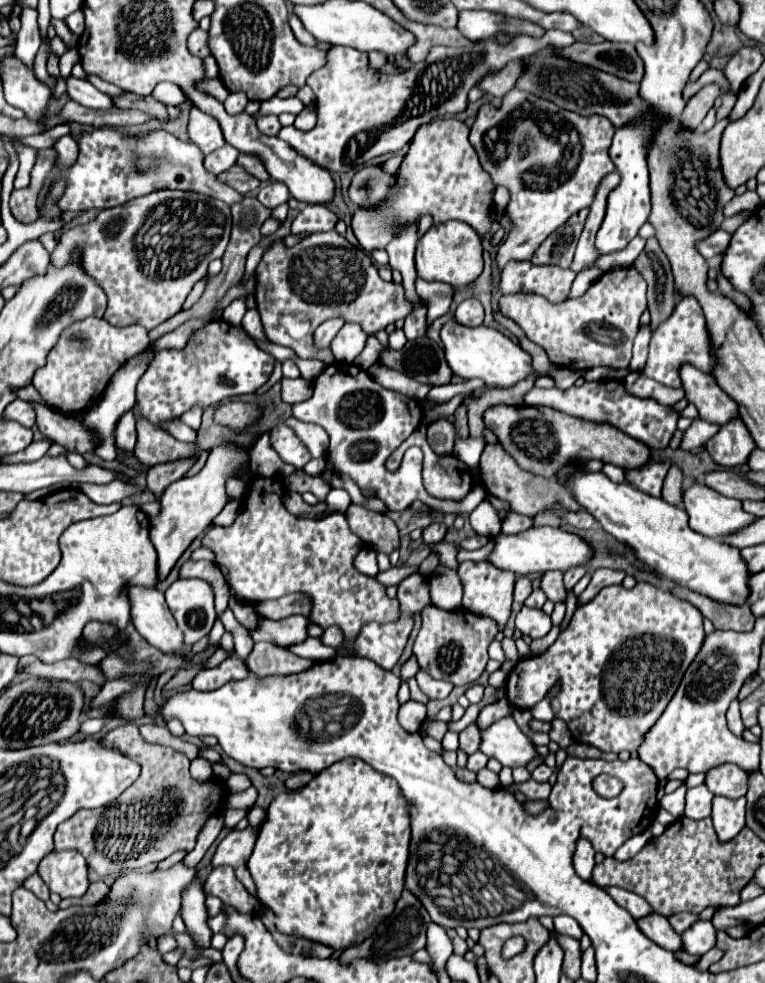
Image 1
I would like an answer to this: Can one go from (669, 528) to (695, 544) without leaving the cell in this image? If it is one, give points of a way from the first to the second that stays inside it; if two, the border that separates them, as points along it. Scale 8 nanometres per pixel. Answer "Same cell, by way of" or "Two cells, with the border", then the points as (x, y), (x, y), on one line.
Same cell, by way of (682, 535)

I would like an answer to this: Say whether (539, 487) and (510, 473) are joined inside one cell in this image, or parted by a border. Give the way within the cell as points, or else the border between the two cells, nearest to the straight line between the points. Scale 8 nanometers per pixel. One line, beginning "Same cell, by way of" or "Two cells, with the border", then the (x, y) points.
Same cell, by way of (525, 481)

